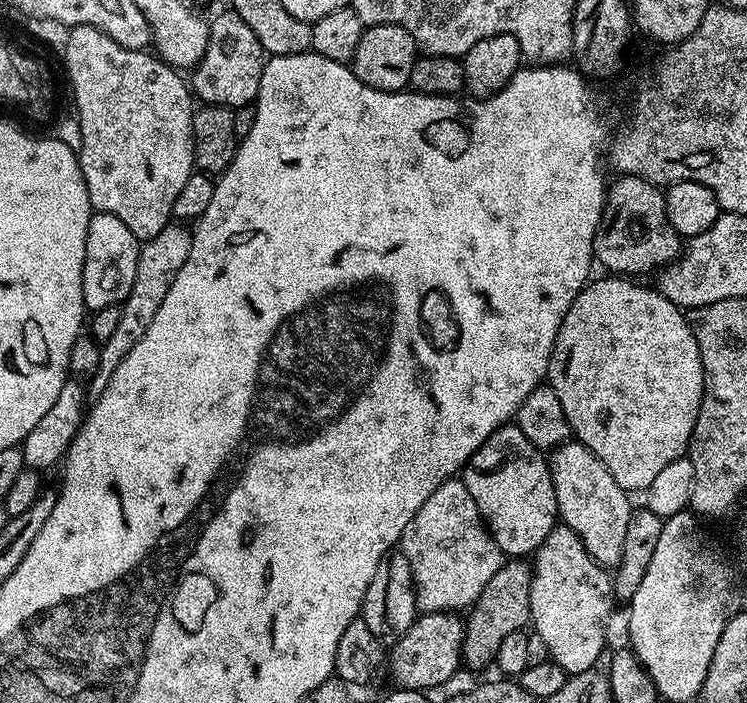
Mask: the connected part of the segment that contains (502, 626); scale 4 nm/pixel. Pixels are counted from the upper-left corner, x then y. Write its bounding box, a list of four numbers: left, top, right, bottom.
[462,559,532,668]

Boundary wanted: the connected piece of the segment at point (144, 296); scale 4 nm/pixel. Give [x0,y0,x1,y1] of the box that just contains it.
[86,222,192,398]

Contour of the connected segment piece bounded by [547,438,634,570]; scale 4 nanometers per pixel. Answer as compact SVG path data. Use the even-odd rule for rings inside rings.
M572 438L568 443L551 449L547 457L548 470L554 482L554 498L559 519L578 538L590 554L605 570L615 569L622 558L622 542L626 542L626 526L634 511L629 493L602 466L602 462L585 444Z

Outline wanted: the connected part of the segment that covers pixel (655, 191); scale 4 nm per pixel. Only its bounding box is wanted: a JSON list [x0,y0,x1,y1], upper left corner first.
[592,174,682,278]

